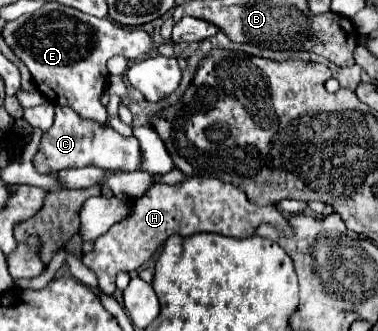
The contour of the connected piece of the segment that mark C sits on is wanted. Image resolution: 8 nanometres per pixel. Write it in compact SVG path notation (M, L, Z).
M56 105L54 125L42 133L40 147L32 157L32 163L38 173L54 173L60 169L86 165L96 165L102 169L136 171L140 167L140 147L136 137L124 137L106 123L84 121L84 117L80 117L74 109Z

